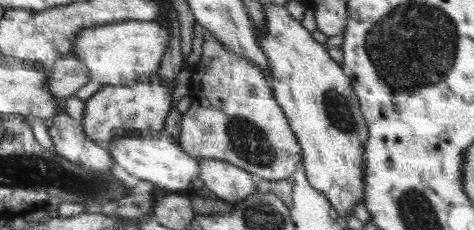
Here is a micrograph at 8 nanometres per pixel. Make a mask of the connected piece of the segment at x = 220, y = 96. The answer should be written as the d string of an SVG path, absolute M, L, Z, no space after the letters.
M209 33L203 35L202 46L201 60L192 70L192 92L188 95L191 98L190 109L182 113L179 145L191 157L223 160L238 165L263 184L268 180L292 177L292 173L295 173L296 167L301 163L301 146L291 130L285 111L274 97L273 88L266 75L257 65L227 51L226 45Z

